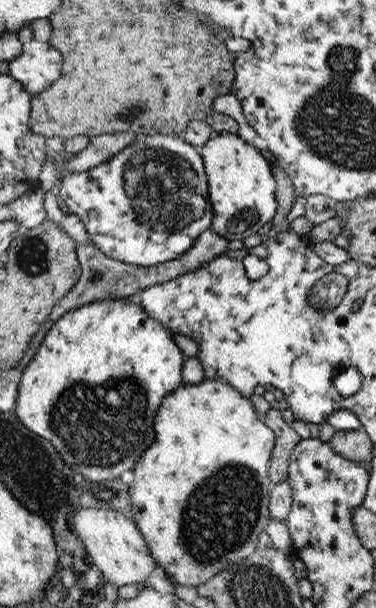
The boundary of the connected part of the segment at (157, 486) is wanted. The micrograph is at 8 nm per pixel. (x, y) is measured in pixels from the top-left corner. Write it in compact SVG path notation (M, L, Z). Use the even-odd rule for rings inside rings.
M206 377L199 384L181 384L177 388L177 392L173 392L173 396L169 396L169 400L164 400L157 411L155 431L155 442L141 455L140 462L134 468L135 480L130 484L129 490L131 519L134 519L137 528L143 533L153 558L156 558L157 565L163 568L168 580L181 586L199 586L219 572L228 571L232 563L247 559L256 552L259 534L263 532L267 522L270 522L269 512L267 512L269 492L272 492L272 480L269 480L271 474L269 460L272 460L271 448L273 448L273 444L276 444L276 436L273 436L273 430L269 428L268 424L263 424L257 418L253 404L249 398L243 398L243 393L239 389L233 388L225 380L211 380Z

